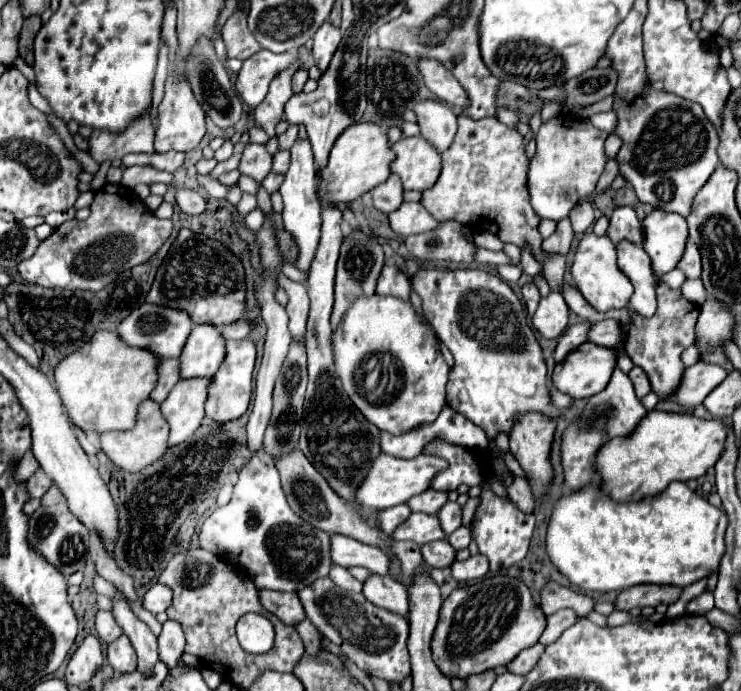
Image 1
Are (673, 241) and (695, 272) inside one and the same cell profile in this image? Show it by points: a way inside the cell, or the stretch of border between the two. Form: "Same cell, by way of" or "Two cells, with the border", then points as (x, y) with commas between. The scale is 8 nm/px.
Two cells, with the border (677, 267), (679, 265), (679, 262), (681, 261), (681, 258), (683, 257), (684, 247), (688, 242), (688, 239)

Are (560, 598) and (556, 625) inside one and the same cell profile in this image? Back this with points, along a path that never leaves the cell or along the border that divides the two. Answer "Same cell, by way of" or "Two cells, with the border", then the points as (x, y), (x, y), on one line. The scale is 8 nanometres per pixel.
Two cells, with the border (546, 617), (550, 616), (551, 614), (555, 614), (555, 612), (558, 612), (563, 608), (572, 608), (580, 616), (580, 618)

